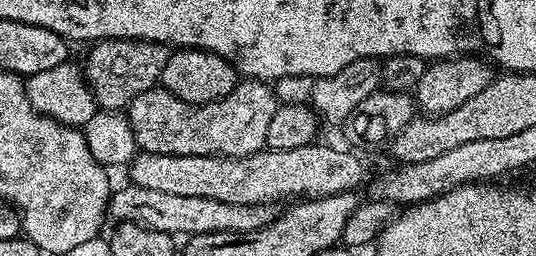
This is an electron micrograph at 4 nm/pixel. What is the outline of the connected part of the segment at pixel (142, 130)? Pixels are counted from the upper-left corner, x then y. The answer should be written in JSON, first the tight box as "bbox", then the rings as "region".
{"bbox":[125,78,279,157],"region":[[[244,78],[225,98],[199,107],[181,101],[160,85],[137,96],[125,114],[140,152],[245,157],[267,147],[269,124],[279,105],[270,82]]]}

